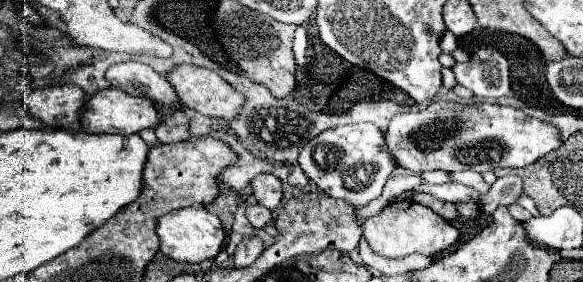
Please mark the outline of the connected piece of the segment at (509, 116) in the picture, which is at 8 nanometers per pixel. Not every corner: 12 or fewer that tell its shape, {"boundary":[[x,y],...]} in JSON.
{"boundary":[[443,100],[383,132],[411,172],[523,168],[555,126]]}

